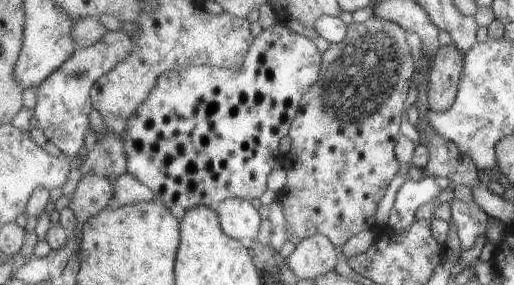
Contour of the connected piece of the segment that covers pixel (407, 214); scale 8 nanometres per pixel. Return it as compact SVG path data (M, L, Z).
M430 177L418 182L407 179L398 189L387 221L391 231L401 234L408 233L410 218L416 213L418 207L427 201L438 197L439 188Z

